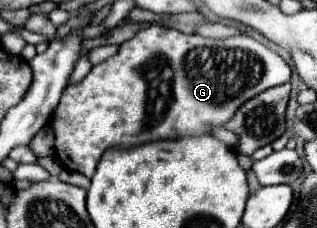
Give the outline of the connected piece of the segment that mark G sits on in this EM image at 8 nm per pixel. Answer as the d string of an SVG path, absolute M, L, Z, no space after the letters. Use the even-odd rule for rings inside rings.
M152 24L138 30L134 38L124 42L112 58L94 66L80 84L64 90L60 104L56 106L58 116L52 116L50 120L56 134L56 156L66 170L74 170L90 178L108 146L126 148L162 138L206 134L212 124L224 124L230 120L238 106L242 106L248 98L288 80L290 66L286 60L250 36L240 34L226 40L214 40Z

